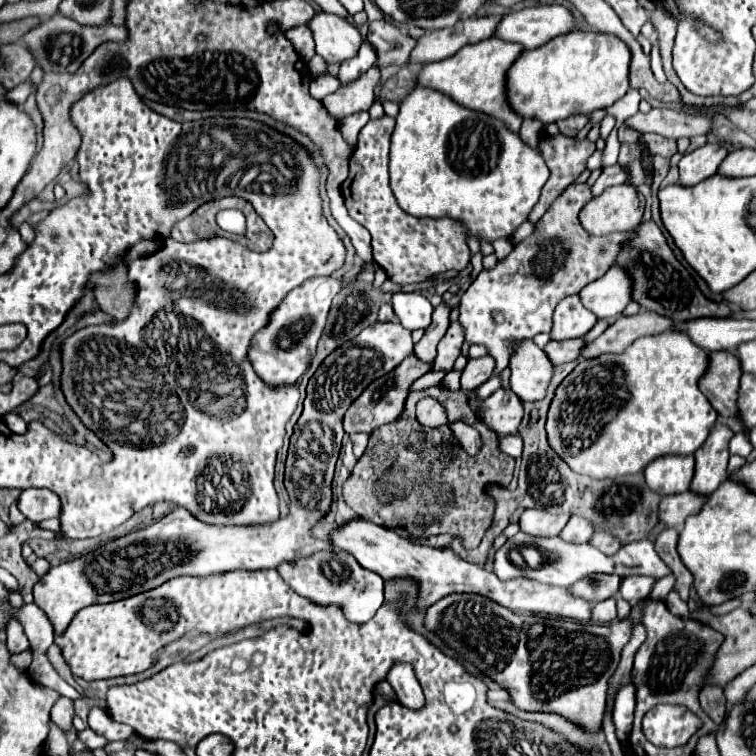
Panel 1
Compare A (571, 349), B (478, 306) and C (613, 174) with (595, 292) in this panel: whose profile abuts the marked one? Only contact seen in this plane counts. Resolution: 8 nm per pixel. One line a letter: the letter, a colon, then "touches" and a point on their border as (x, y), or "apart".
A: apart
B: touches (595, 279)
C: apart

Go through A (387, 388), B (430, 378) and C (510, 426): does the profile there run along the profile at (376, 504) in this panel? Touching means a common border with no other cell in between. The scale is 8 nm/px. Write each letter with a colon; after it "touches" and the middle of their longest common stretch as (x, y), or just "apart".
A: touches (395, 419)
B: touches (424, 389)
C: touches (484, 424)

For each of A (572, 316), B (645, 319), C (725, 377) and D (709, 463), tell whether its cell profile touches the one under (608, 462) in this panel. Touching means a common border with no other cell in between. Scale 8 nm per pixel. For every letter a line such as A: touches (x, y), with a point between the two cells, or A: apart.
A: apart
B: touches (627, 347)
C: touches (700, 389)
D: touches (705, 439)

